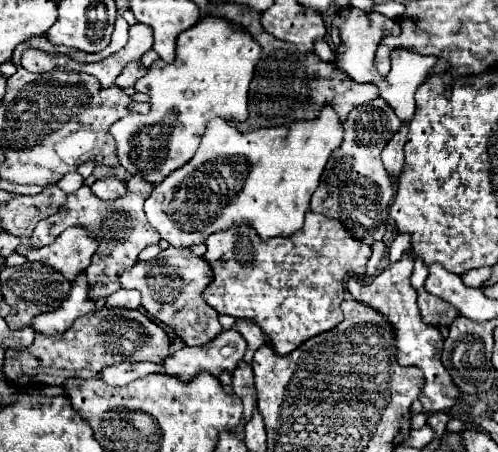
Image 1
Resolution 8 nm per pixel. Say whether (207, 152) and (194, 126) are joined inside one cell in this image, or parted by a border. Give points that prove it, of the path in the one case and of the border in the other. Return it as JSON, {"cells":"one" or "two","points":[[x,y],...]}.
{"cells":"two","points":[[154,185],[161,183],[171,172],[182,168],[193,158],[201,138],[206,132],[209,120],[221,117],[230,121]]}

